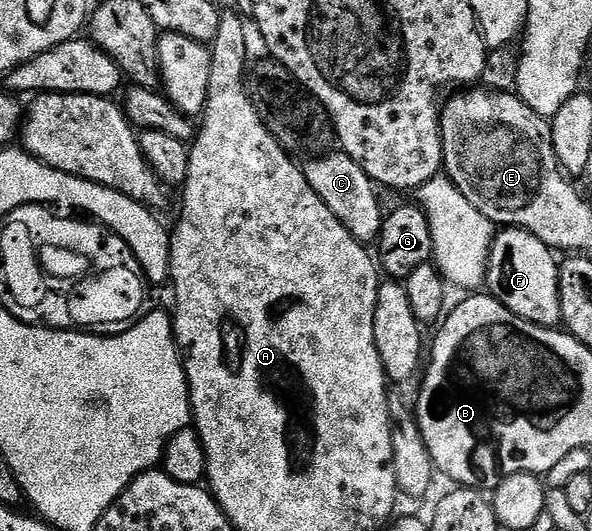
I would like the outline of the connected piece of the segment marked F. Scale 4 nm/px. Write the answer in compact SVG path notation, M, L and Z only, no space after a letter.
M505 227L492 242L492 258L488 261L487 291L514 314L543 328L557 327L564 319L564 304L560 300L560 264L557 253L547 248L534 234L523 228Z

